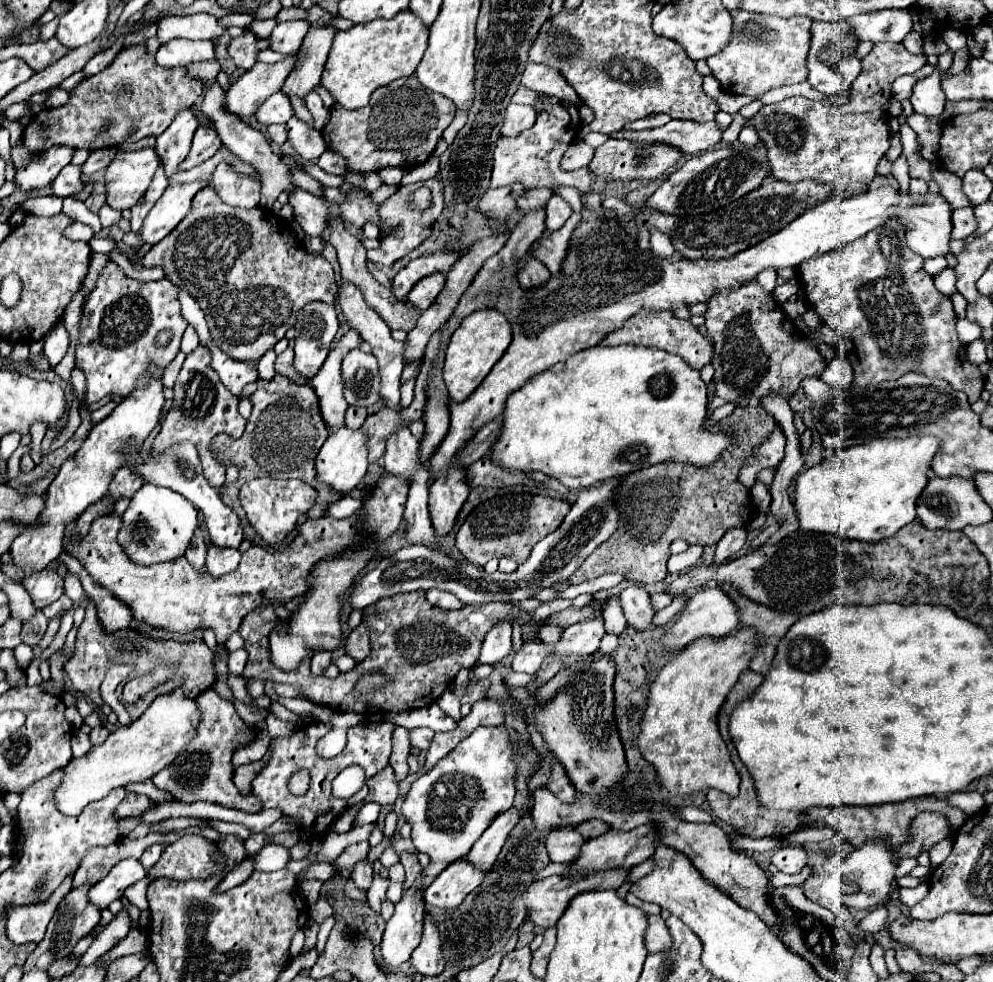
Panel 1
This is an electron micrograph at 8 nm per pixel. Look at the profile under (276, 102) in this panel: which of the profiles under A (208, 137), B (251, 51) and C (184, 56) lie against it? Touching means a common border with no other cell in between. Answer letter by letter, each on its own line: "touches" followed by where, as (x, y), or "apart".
A: apart
B: apart
C: apart

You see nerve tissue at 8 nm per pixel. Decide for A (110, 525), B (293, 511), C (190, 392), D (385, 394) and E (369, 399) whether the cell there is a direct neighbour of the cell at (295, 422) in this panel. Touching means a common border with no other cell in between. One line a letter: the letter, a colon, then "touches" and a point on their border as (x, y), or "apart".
A: touches (317, 517)
B: touches (280, 478)
C: touches (230, 437)
D: apart
E: apart

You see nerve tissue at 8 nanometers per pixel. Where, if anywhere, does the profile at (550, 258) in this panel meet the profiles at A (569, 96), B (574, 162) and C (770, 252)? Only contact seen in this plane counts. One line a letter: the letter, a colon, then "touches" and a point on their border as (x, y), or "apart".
A: apart
B: apart
C: touches (568, 247)

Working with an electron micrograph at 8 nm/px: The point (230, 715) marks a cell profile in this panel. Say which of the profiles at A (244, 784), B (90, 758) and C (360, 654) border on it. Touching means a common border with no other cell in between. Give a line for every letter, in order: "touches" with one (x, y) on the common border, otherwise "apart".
A: touches (237, 785)
B: touches (186, 744)
C: apart

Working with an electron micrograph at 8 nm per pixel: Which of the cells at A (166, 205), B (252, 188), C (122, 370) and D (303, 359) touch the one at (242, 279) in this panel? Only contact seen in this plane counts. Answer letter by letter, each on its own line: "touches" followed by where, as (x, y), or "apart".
A: touches (181, 219)
B: touches (227, 203)
C: touches (171, 282)
D: touches (307, 303)

